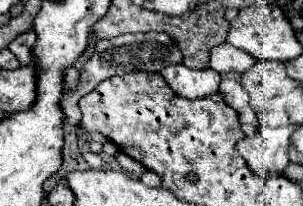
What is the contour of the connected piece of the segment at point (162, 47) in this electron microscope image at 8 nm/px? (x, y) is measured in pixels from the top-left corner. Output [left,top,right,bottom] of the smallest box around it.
[62,33,184,125]

